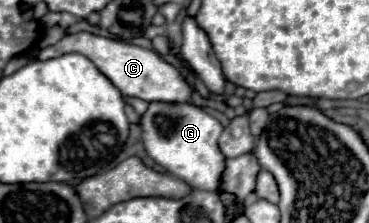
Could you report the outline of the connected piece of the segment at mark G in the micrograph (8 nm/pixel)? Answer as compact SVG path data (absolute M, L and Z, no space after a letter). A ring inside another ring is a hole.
M152 102L146 114L142 116L140 126L146 152L158 166L162 166L168 174L184 180L192 188L210 190L218 194L218 182L222 182L226 158L218 148L222 124L214 116L210 116L208 112L190 102L182 104Z

